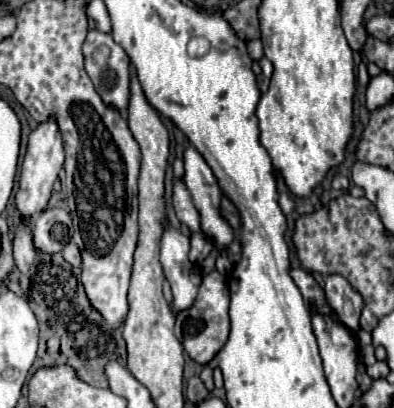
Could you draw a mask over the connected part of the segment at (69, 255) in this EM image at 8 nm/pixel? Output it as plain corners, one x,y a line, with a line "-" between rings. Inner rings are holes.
67,243
67,247
61,253
63,253
63,259
67,263
71,263
73,267
79,267
81,265
81,255
79,255
79,249
75,247
75,243

